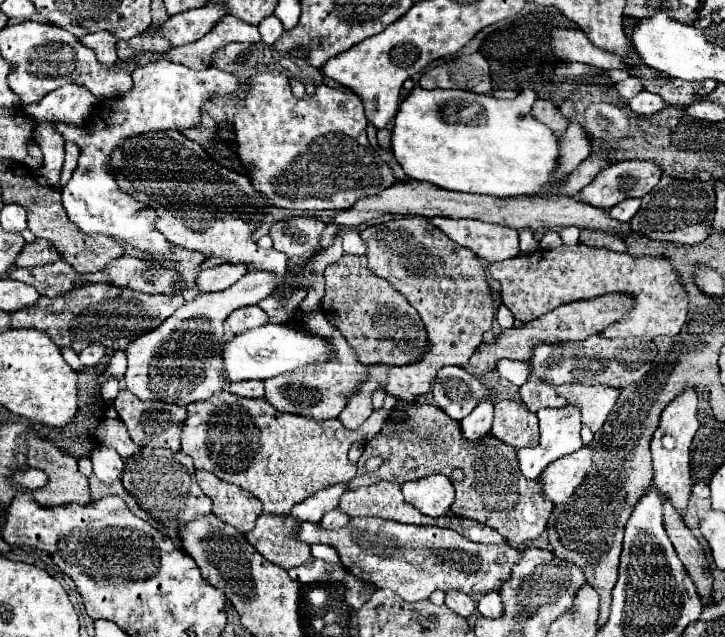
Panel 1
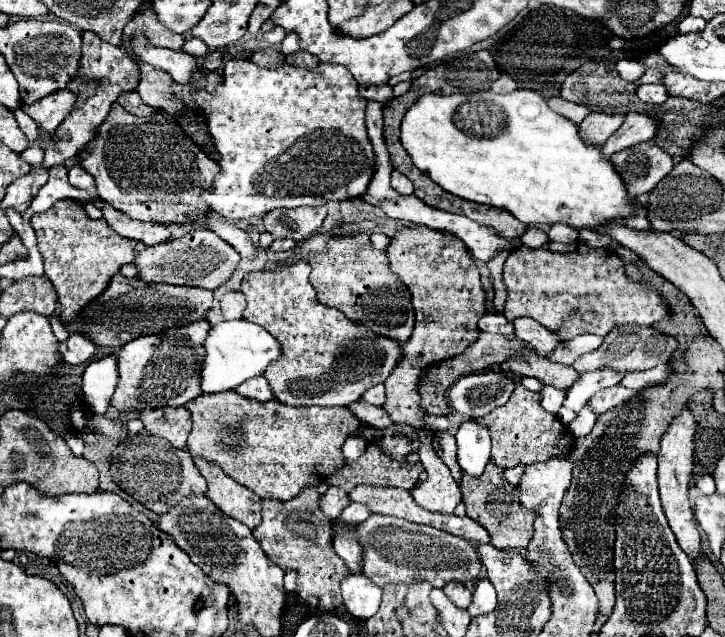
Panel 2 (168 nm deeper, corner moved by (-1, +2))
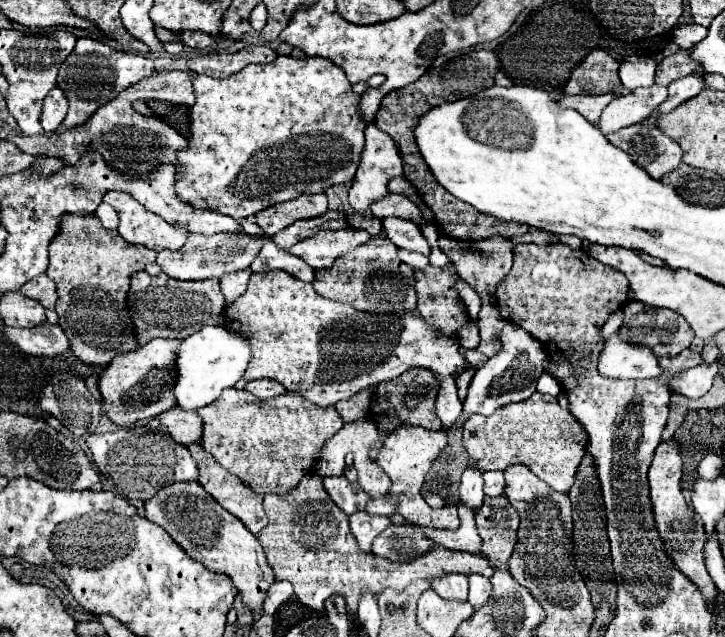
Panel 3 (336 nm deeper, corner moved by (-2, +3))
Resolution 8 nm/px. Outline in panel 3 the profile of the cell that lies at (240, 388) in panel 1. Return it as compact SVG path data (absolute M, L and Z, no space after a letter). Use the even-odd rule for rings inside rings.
M252 380L246 384L246 390L252 392L254 396L258 396L260 400L268 400L268 398L276 398L280 394L286 392L286 388L282 388L280 382L274 382L274 380Z

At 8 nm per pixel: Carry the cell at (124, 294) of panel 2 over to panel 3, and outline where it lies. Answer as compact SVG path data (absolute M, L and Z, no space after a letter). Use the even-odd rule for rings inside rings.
M138 272L132 276L128 306L136 324L136 338L140 344L146 344L152 338L180 340L198 332L202 326L220 324L220 314L224 310L224 294L220 292L218 280L182 282L166 274L150 276L148 272Z

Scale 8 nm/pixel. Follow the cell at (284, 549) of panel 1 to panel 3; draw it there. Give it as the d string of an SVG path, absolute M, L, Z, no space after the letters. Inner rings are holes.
M316 474L304 476L304 480L288 494L266 494L264 512L268 516L268 526L258 534L258 542L264 548L276 580L288 580L300 602L316 612L324 612L326 600L334 594L344 596L348 610L356 612L364 592L378 596L384 588L400 590L418 578L434 580L450 572L462 572L466 576L482 574L490 578L496 570L496 566L480 554L454 552L444 546L434 546L408 562L382 560L376 554L362 552L350 532L348 514L332 502L322 486L322 476Z

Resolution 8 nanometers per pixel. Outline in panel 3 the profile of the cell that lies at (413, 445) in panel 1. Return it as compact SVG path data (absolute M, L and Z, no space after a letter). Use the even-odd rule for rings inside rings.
M504 496L486 498L476 514L476 528L482 538L480 552L494 564L504 564L516 544L520 518Z

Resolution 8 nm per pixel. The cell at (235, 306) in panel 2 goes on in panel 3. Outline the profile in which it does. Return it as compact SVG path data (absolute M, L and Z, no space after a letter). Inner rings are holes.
M248 268L248 270L240 270L240 272L234 272L234 274L220 278L220 288L226 296L226 304L230 304L232 300L236 300L238 296L242 296L246 292L250 274L252 274L252 270Z

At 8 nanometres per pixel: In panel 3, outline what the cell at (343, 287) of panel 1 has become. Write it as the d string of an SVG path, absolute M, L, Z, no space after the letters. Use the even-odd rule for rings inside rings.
M372 238L366 244L354 248L346 256L338 258L332 268L318 270L314 288L318 294L326 296L328 300L352 304L358 310L372 312L372 314L394 314L406 308L416 308L416 290L414 290L414 270L406 266L402 260L386 262L380 260L380 254L396 252L396 246L386 238Z

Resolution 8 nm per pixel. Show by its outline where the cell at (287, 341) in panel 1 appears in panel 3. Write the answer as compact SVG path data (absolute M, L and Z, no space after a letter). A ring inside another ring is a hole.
M204 326L200 332L184 338L176 352L176 384L172 390L176 406L184 410L198 410L212 404L222 390L232 388L242 378L250 358L252 350L248 340L224 326Z

